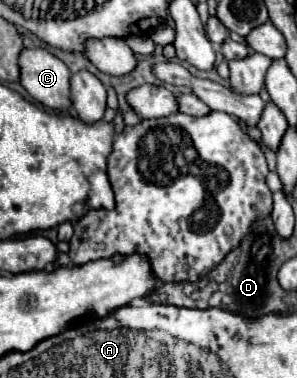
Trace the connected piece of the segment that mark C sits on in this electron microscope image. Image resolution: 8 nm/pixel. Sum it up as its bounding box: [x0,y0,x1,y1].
[19,48,69,110]

